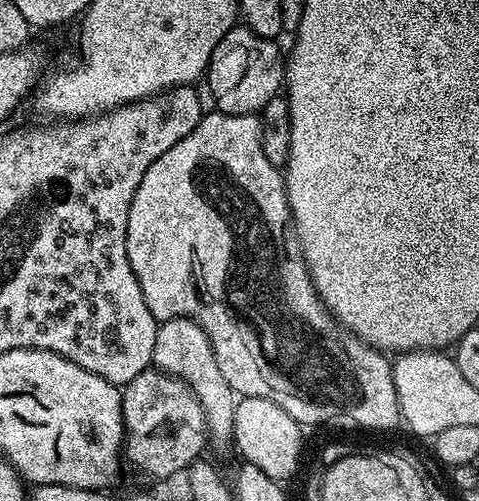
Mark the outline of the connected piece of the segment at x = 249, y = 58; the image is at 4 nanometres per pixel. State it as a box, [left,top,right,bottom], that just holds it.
[204,24,284,114]

